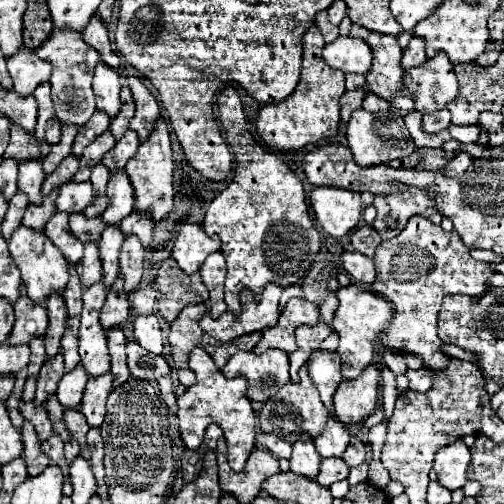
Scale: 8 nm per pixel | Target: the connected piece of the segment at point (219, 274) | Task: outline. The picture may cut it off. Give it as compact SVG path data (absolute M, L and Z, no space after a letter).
M214 252L206 258L206 262L200 266L200 276L208 292L220 292L224 294L224 276L226 276L226 262L222 252Z

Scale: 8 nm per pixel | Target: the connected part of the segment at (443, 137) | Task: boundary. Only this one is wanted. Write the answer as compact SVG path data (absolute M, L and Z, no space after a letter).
M410 126L410 134L416 142L416 148L440 148L442 144L451 138L446 130L438 134L428 134L420 126Z

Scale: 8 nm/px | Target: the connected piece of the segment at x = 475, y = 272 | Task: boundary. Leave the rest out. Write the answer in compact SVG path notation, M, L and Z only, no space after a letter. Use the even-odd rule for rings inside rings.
M412 216L396 238L376 248L372 260L376 266L372 292L392 302L396 310L386 330L382 330L380 342L390 350L420 356L426 368L442 370L448 366L450 358L440 352L442 342L436 330L440 304L448 294L484 294L488 290L486 280L494 274L494 266L474 260L454 230L446 232L424 216ZM400 240L404 240L404 244Z

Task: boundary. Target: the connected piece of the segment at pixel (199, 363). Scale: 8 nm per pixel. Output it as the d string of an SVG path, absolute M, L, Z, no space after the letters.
M204 348L192 350L188 366L196 374L196 384L186 388L186 392L178 398L178 428L180 428L180 436L186 444L186 448L198 450L204 430L210 424L218 424L222 428L226 444L228 444L230 468L234 472L244 470L244 464L254 448L254 436L256 436L256 416L254 416L252 404L248 402L248 398L244 394L244 390L248 388L244 378L226 380Z

